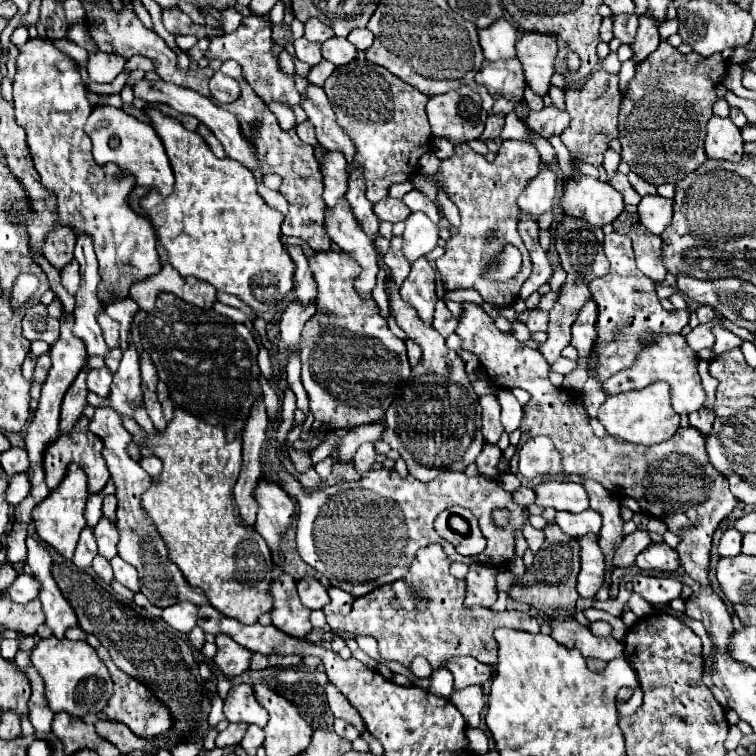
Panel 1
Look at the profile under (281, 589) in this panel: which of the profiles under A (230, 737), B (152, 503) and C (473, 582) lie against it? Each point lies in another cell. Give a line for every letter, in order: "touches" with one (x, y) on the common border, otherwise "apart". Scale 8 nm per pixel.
A: apart
B: touches (270, 593)
C: apart

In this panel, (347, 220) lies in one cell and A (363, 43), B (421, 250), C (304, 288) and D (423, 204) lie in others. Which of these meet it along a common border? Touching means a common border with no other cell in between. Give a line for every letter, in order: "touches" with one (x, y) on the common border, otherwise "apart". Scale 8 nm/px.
A: apart
B: apart
C: apart
D: apart

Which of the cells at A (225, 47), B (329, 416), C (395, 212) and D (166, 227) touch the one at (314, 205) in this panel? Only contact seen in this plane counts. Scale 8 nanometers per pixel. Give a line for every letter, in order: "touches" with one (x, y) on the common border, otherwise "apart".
A: touches (246, 80)
B: touches (322, 251)
C: apart
D: touches (280, 226)

